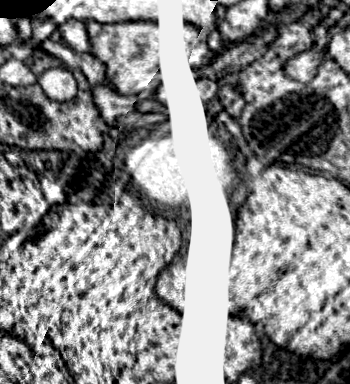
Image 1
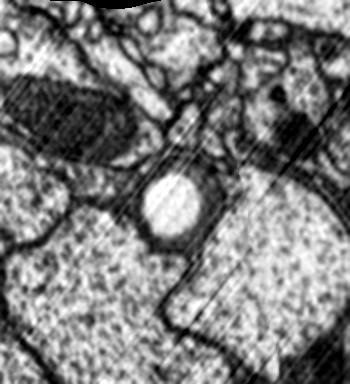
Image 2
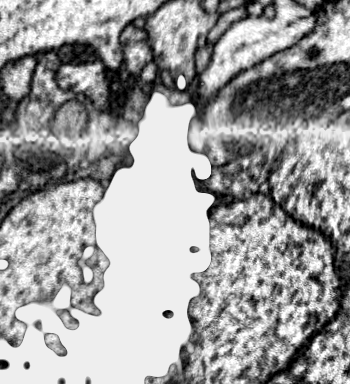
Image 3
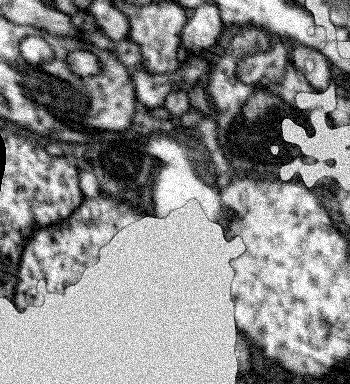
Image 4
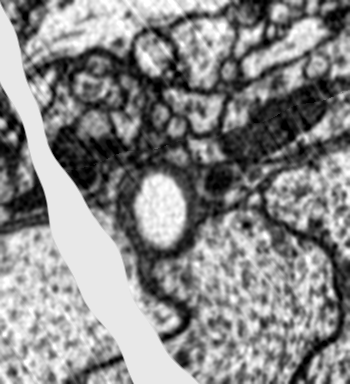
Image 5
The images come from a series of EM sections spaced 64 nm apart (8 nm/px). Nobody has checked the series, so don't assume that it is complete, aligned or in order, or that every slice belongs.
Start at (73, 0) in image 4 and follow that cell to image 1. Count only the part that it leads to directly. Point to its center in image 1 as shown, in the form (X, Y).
(42, 29)

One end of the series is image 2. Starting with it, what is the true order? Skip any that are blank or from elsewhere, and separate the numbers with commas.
2, 3, 5, 4, 1

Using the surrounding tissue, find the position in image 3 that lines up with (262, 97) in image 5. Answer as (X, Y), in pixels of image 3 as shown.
(250, 86)

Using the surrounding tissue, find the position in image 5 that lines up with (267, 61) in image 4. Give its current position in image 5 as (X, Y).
(87, 81)

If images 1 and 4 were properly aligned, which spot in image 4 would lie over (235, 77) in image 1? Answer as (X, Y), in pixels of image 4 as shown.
(201, 83)

